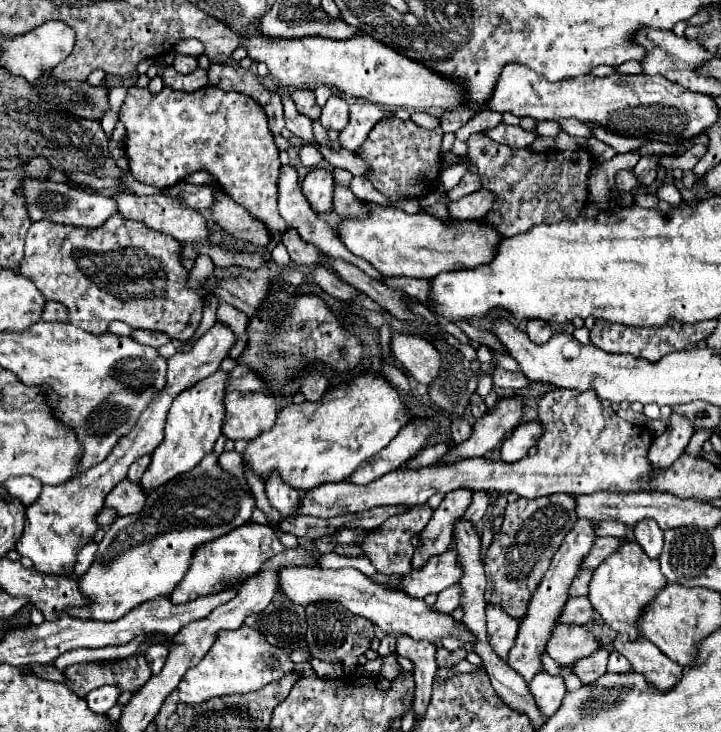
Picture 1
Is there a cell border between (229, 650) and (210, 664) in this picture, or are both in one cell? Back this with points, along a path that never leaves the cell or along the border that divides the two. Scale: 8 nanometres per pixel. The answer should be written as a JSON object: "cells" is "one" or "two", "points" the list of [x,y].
{"cells":"one","points":[[230,664]]}

